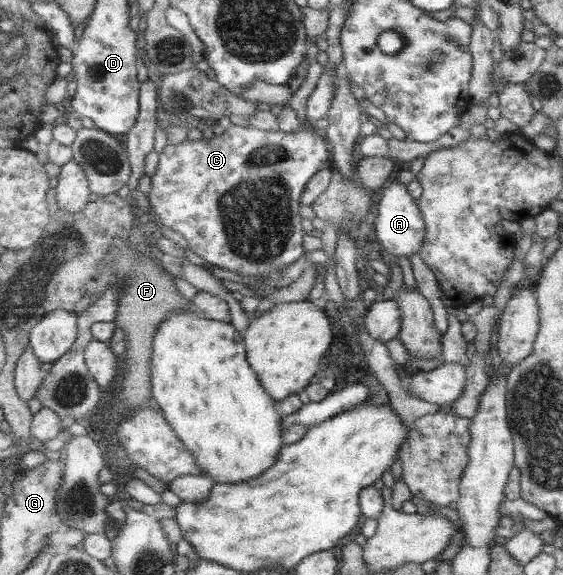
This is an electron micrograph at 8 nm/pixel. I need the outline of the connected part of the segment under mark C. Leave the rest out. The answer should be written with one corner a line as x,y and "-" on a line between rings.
233,124
219,136
205,132
203,137
196,142
191,142
191,140
185,140
181,143
167,142
163,151
159,153
159,164
154,176
151,177
151,188
148,195
149,203
151,203
153,211
159,217
159,221
171,230
180,233
188,241
189,248
206,262
221,269
244,273
244,275
277,274
277,269
287,268
291,263
295,263
306,251
303,248
303,237
307,233
303,231
301,215
299,215
299,209
301,209
302,205
302,193
306,191
311,178
324,167
330,165
331,157
332,154
327,149
327,142
321,139
313,128
300,126
297,131
287,133
281,129
279,131
267,131
253,125
239,126

